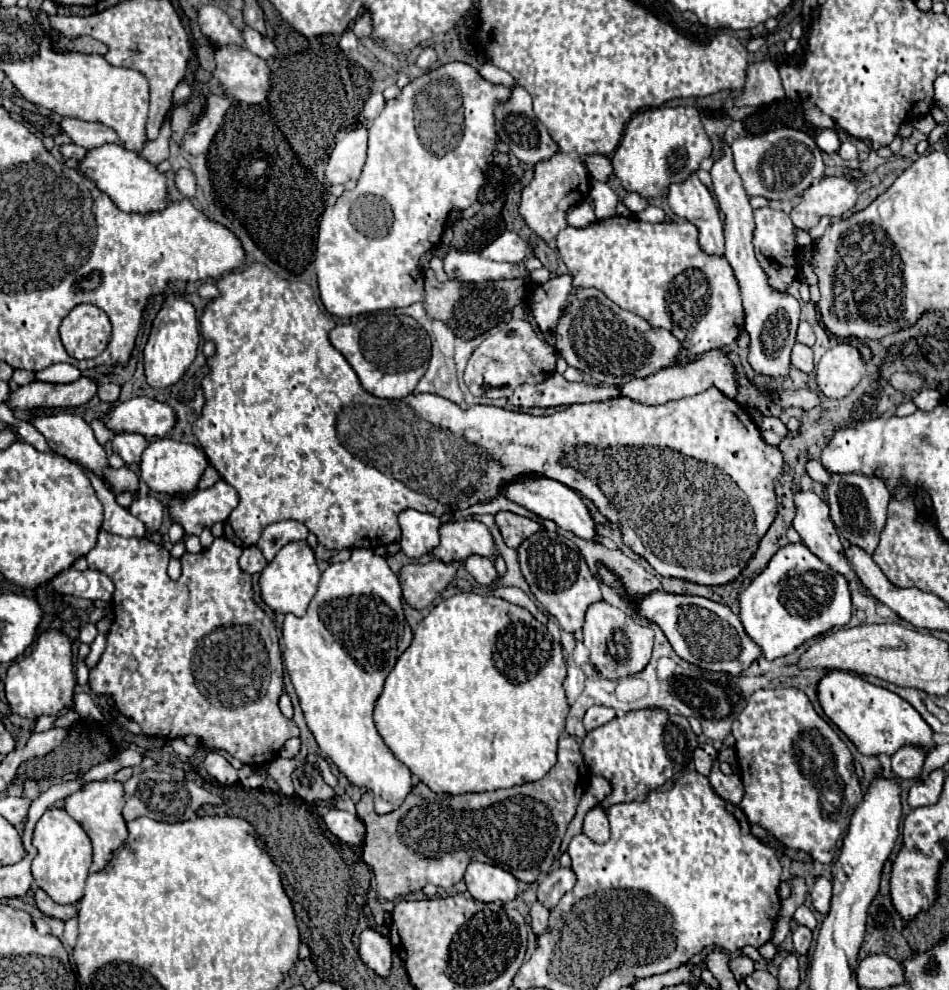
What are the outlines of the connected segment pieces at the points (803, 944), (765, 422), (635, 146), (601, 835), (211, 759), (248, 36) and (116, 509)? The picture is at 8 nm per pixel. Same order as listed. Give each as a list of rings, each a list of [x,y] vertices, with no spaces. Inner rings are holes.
[[[798,924],[794,928],[792,936],[794,936],[794,950],[800,952],[800,954],[806,954],[808,948],[810,948],[810,942],[812,942],[812,932],[806,926],[800,926]]]
[[[768,416],[762,418],[762,430],[774,430],[780,438],[784,438],[788,434],[788,428],[782,424],[780,418],[768,418]]]
[[[662,106],[644,110],[628,122],[622,142],[612,156],[612,166],[614,176],[622,180],[626,190],[638,192],[644,198],[654,198],[666,196],[670,182],[680,182],[688,174],[696,172],[710,152],[712,144],[694,106]]]
[[[634,710],[588,732],[582,742],[584,762],[592,774],[610,780],[612,794],[602,802],[602,806],[592,808],[586,814],[584,834],[594,842],[606,842],[610,838],[606,810],[618,802],[644,802],[650,790],[662,786],[674,776],[674,766],[676,776],[688,768],[696,746],[698,740],[690,730],[688,720],[680,714],[670,716],[666,710]]]
[[[212,750],[212,752],[206,754],[206,758],[204,758],[204,768],[208,770],[210,776],[214,776],[214,778],[216,778],[220,784],[224,784],[224,786],[234,784],[234,782],[238,782],[240,778],[250,776],[250,774],[254,772],[250,766],[244,766],[242,770],[234,770],[234,768],[228,764],[228,760],[226,760],[222,754],[218,754],[216,750]]]
[[[246,28],[244,30],[244,40],[246,40],[246,46],[248,46],[248,50],[252,54],[256,54],[256,56],[260,56],[264,60],[276,56],[276,46],[268,38],[264,38],[260,32],[256,32],[252,28]]]
[[[80,466],[84,470],[84,474],[90,478],[92,482],[92,488],[98,496],[98,500],[102,502],[104,506],[104,524],[102,524],[102,530],[110,532],[110,534],[118,534],[118,536],[124,536],[124,538],[152,538],[154,542],[160,542],[162,540],[162,534],[160,532],[152,532],[152,536],[148,536],[148,528],[142,520],[138,520],[136,516],[132,516],[126,508],[122,508],[114,494],[110,490],[104,488],[104,482],[92,472],[88,470],[86,466]]]

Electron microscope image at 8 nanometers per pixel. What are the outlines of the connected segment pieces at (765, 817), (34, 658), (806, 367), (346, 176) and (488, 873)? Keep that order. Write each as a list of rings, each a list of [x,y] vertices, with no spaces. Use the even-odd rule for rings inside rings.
[[[776,688],[758,690],[750,696],[744,710],[734,718],[732,736],[736,738],[734,748],[744,784],[744,800],[740,802],[740,808],[748,820],[770,830],[784,846],[804,850],[816,862],[834,862],[840,854],[850,814],[858,804],[858,796],[862,798],[862,788],[858,788],[852,754],[832,726],[816,714],[802,690]]]
[[[60,630],[44,632],[34,650],[16,660],[6,674],[6,700],[14,714],[22,718],[40,718],[46,714],[58,714],[62,708],[74,706],[74,666],[72,666],[72,644]]]
[[[796,344],[792,348],[792,364],[802,372],[810,372],[814,368],[814,364],[812,364],[812,348],[808,348],[804,344]]]
[[[366,126],[342,132],[336,138],[334,150],[328,158],[326,180],[330,184],[344,184],[348,180],[358,180],[366,160],[366,146],[368,146]]]
[[[472,862],[466,870],[464,882],[472,898],[480,902],[510,902],[518,892],[518,880],[510,872],[484,862]]]

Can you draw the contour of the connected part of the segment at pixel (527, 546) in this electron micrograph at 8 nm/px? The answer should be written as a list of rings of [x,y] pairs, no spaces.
[[[540,530],[518,546],[520,570],[544,610],[554,616],[564,632],[578,632],[584,624],[584,612],[592,602],[602,600],[598,580],[588,570],[588,564],[576,544],[558,532]]]

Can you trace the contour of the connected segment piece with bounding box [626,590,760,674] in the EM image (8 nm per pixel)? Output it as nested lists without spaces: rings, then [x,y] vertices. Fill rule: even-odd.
[[[660,590],[644,596],[638,604],[626,602],[626,606],[628,612],[636,612],[642,618],[656,622],[664,630],[674,652],[682,660],[704,670],[742,674],[756,658],[760,658],[760,648],[746,636],[740,618],[724,604],[700,596],[676,596]]]

